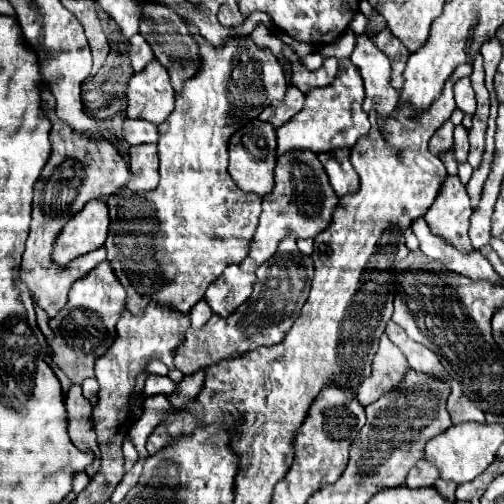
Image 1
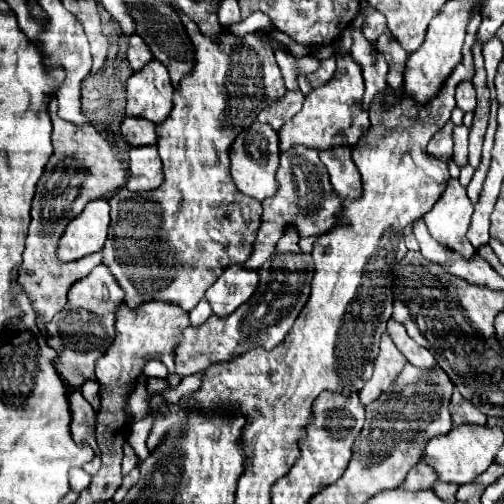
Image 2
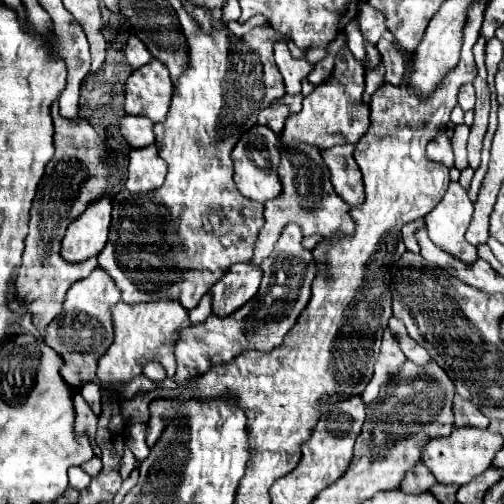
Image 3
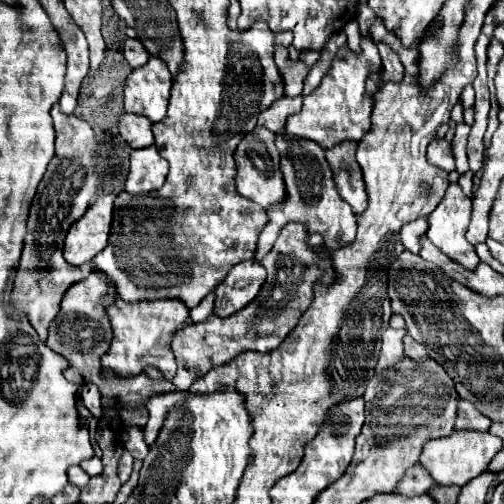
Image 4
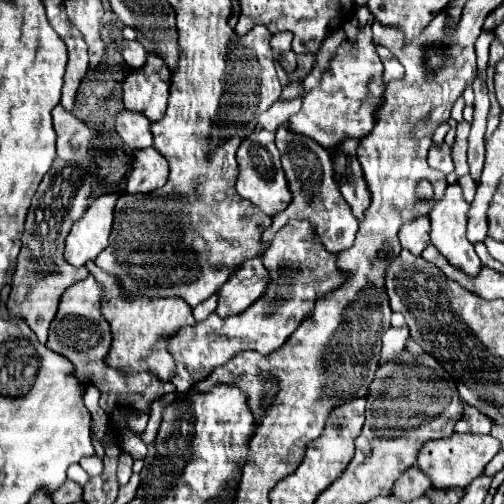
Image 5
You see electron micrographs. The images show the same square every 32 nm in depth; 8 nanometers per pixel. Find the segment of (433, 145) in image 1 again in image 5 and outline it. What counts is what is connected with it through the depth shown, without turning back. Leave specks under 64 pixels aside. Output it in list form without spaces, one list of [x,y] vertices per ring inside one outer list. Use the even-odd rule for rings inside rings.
[[[446,144],[442,146],[432,146],[430,154],[428,154],[428,164],[434,170],[440,170],[444,174],[450,174],[454,170],[454,162],[450,156],[450,148]]]

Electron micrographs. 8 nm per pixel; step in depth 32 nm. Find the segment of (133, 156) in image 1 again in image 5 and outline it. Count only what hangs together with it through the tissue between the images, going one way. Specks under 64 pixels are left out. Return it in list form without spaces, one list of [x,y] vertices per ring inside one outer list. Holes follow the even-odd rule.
[[[154,148],[134,154],[134,166],[126,180],[128,194],[148,194],[168,180],[168,162]]]

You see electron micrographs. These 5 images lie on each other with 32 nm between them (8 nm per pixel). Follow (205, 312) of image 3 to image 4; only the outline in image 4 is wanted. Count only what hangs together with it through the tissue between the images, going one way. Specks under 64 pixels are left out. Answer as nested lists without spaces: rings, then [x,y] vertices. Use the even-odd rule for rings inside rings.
[[[214,294],[204,298],[196,308],[190,310],[190,314],[192,314],[194,322],[200,322],[200,320],[206,320],[212,314],[212,310],[214,310]]]

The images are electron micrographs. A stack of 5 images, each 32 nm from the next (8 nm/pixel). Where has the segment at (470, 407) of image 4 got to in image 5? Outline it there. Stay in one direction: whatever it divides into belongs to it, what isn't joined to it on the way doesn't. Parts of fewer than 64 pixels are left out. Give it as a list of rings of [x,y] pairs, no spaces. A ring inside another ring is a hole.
[[[464,404],[462,420],[456,422],[454,432],[458,432],[458,434],[490,434],[490,428],[492,428],[492,420],[488,416],[478,412],[474,406]]]

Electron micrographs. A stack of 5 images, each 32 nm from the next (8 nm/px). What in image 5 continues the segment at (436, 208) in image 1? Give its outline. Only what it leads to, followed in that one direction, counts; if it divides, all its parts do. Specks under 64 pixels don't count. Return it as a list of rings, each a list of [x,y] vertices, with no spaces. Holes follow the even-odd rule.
[[[458,184],[454,186],[448,186],[444,196],[440,198],[440,202],[434,204],[434,208],[430,210],[430,222],[432,222],[432,232],[430,232],[430,238],[432,238],[432,244],[438,248],[438,252],[454,266],[454,268],[460,268],[462,272],[466,272],[468,276],[478,276],[482,264],[480,264],[480,258],[476,256],[474,252],[474,246],[466,240],[466,222],[468,222],[468,212],[470,204],[462,198],[462,190]]]

